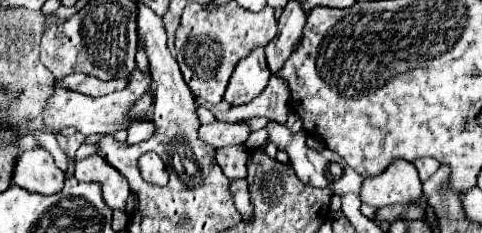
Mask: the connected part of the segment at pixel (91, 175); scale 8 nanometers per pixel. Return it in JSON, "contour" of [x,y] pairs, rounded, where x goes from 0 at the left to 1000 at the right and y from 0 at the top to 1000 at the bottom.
{"contour":[[[205,665],[176,674],[156,700],[156,742],[164,777],[189,777],[205,785],[214,811],[214,863],[230,897],[259,906],[263,845],[268,845],[268,785],[255,768],[247,734],[239,734],[230,708],[222,708]]]}

